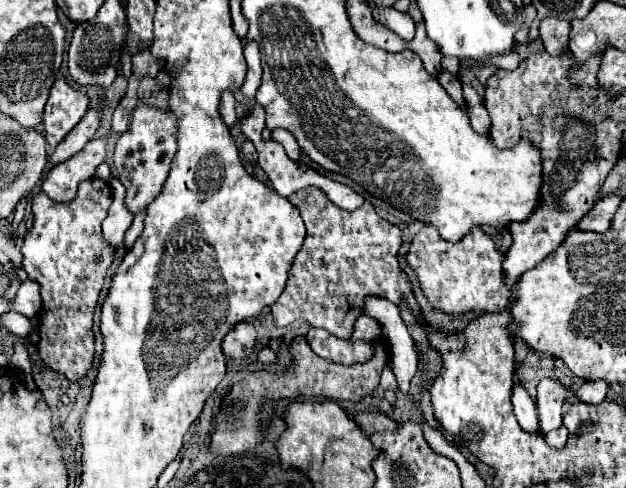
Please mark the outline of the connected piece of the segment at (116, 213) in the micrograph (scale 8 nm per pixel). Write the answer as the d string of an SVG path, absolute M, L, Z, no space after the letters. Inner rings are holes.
M112 178L109 185L112 190L112 204L108 209L108 217L102 221L102 235L108 243L120 245L124 241L126 231L132 225L134 215L126 209L124 204L126 189L122 183L118 179Z

